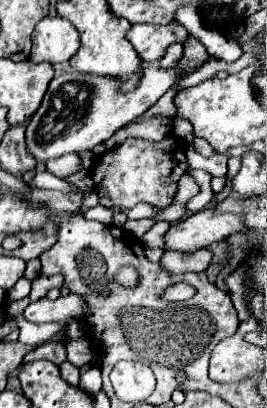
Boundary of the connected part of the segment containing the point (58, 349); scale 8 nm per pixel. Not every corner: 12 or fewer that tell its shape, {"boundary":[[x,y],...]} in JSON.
{"boundary":[[56,342],[28,352],[24,362],[50,360],[56,366],[66,362],[66,348]]}

